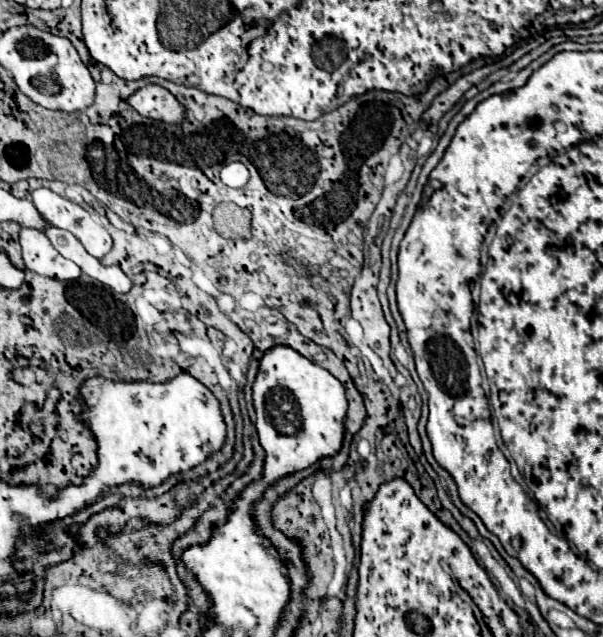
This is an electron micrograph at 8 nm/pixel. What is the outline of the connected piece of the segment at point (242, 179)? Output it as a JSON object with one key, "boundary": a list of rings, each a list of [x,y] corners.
{"boundary":[[[239,160],[229,162],[227,166],[223,166],[219,176],[221,176],[221,182],[225,186],[229,186],[229,188],[243,188],[251,178],[247,166],[243,162],[239,162]]]}

